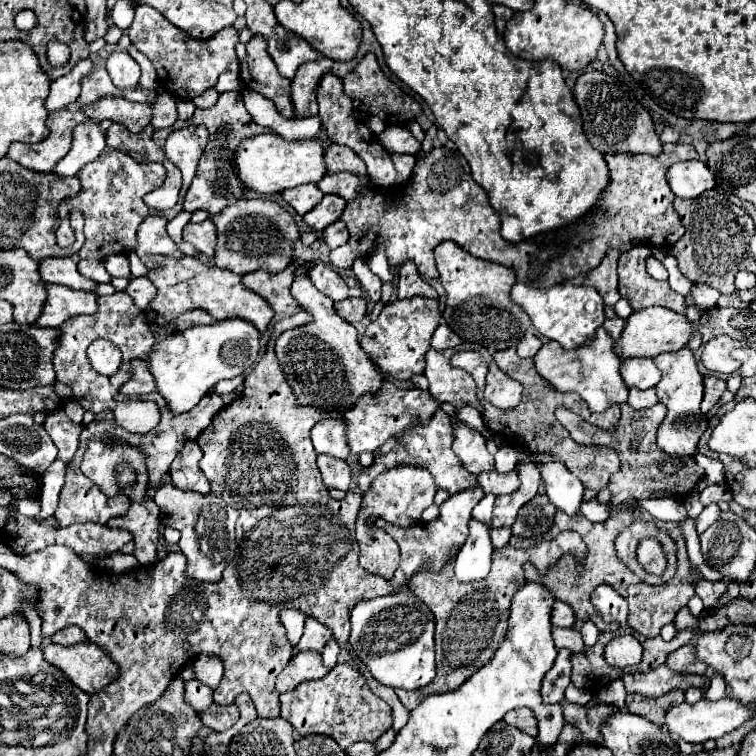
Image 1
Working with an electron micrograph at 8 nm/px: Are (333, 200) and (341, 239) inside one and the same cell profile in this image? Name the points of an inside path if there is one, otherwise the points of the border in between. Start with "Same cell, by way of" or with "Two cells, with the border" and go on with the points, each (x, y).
Two cells, with the border (321, 233), (327, 227), (329, 227), (331, 223), (335, 223), (335, 221), (338, 221), (341, 218)

